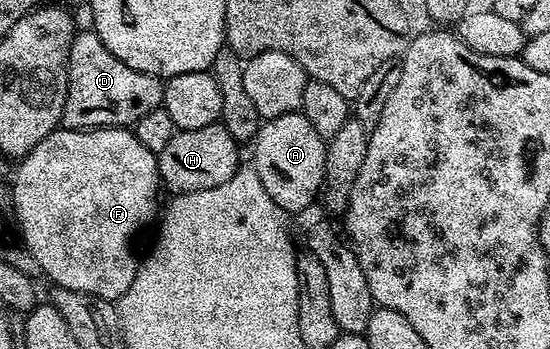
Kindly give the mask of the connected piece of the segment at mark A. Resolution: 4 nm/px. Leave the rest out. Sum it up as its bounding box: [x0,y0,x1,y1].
[252,112,327,215]

